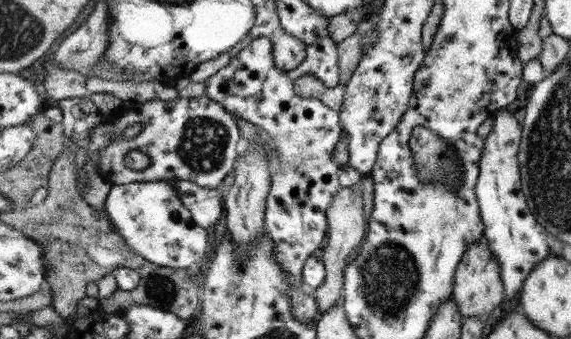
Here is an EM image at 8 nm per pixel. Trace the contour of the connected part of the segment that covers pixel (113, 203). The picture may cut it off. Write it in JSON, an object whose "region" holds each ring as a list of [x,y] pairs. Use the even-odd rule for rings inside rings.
{"region":[[[164,179],[114,185],[106,210],[132,250],[159,266],[190,268],[203,258],[209,238],[205,227],[201,228],[193,220],[178,186],[174,184],[175,180]]]}

